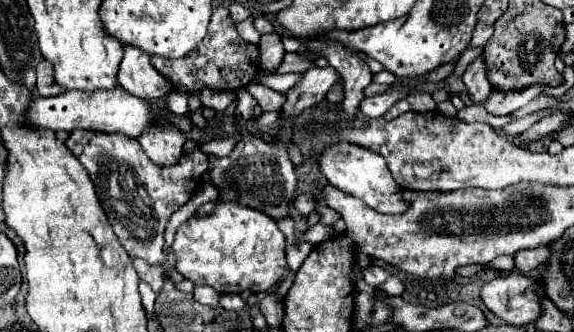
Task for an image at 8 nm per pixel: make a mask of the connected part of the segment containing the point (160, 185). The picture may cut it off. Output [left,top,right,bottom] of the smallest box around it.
[65,130,209,276]

